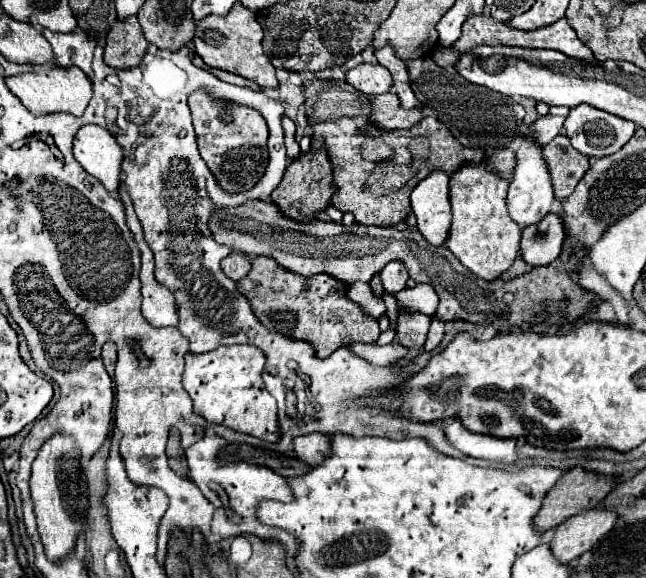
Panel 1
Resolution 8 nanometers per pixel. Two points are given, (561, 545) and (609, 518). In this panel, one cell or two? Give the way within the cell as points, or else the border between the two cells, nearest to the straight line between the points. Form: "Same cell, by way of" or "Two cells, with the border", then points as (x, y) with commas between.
Same cell, by way of (583, 529)

